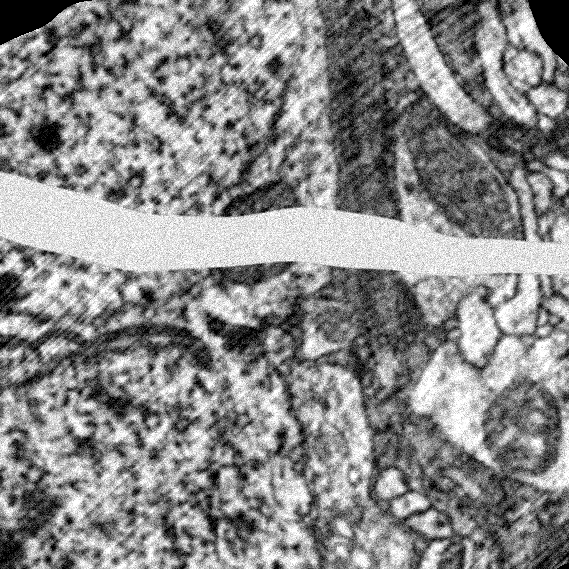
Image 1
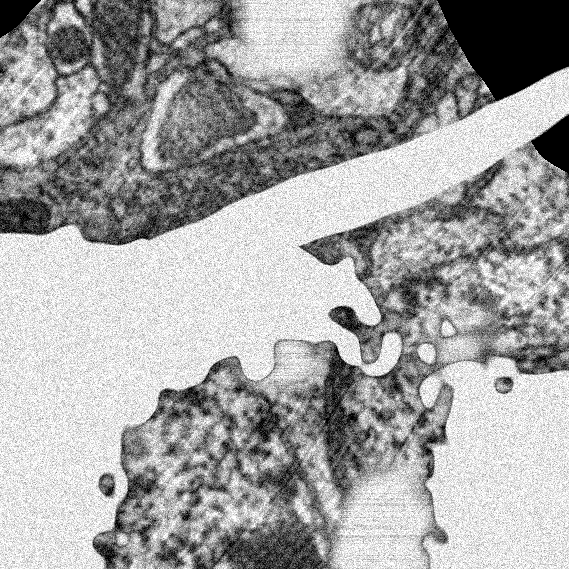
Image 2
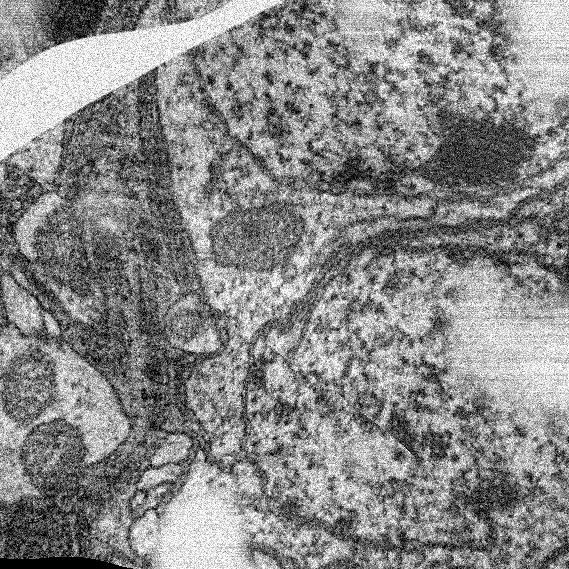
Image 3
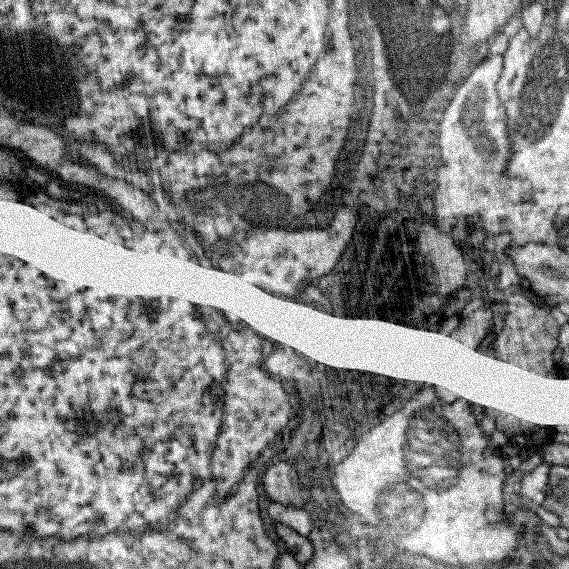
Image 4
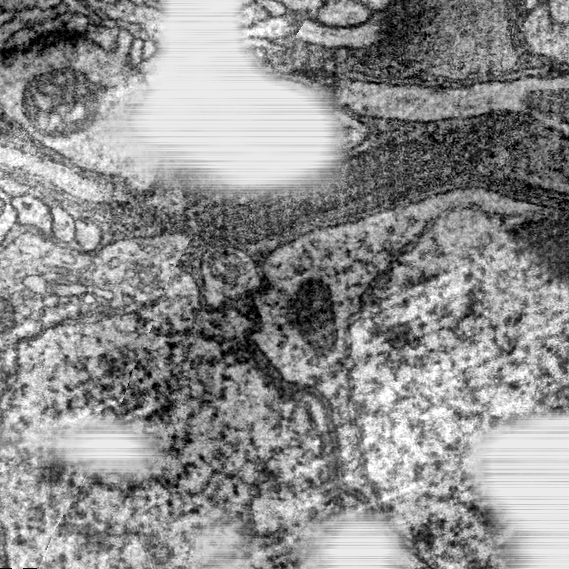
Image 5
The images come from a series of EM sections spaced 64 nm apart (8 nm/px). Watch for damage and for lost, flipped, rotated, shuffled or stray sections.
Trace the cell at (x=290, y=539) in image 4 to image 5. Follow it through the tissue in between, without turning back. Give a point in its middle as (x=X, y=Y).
(x=31, y=211)

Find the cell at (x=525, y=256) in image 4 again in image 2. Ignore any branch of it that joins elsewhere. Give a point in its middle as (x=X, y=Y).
(x=122, y=26)

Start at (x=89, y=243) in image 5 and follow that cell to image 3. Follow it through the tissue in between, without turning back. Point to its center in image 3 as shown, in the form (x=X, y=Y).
(x=173, y=449)

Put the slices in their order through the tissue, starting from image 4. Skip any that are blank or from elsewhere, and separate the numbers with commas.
4, 3, 2, 1, 5

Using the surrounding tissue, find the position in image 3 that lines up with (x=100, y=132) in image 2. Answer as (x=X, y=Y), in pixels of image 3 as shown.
(x=58, y=180)

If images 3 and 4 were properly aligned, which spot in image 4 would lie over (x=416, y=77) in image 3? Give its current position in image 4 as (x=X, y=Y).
(x=114, y=10)

